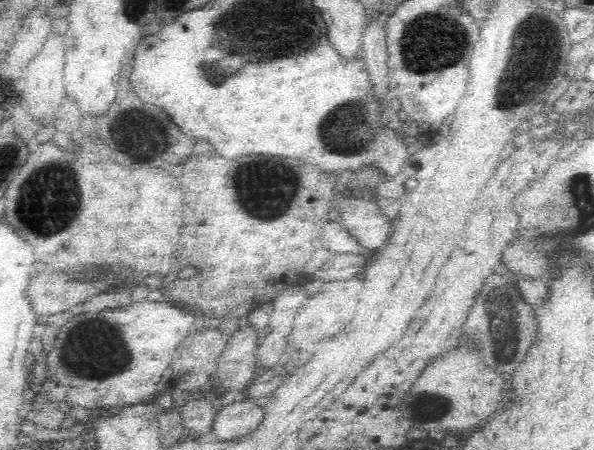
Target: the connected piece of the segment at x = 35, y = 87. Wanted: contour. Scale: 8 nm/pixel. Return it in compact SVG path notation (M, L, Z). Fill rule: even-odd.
M63 31L48 33L42 43L42 50L39 50L36 56L32 56L30 62L25 66L26 70L23 70L24 78L20 78L26 82L26 88L22 92L24 108L28 109L28 113L34 119L42 121L45 130L50 130L58 108L66 102L64 84L62 84L62 70L64 70L64 58L66 58L64 56L64 38Z

